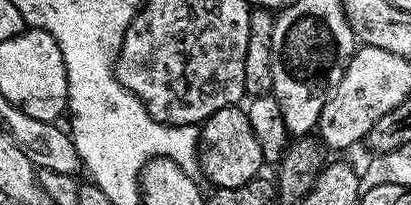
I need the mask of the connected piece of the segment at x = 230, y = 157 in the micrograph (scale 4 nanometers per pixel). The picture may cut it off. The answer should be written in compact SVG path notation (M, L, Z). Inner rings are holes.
M240 106L224 107L200 124L199 171L213 182L214 188L242 187L262 174L263 160L259 141L251 129L248 114Z

